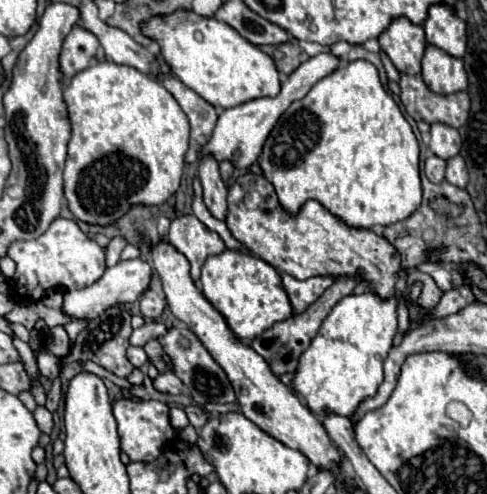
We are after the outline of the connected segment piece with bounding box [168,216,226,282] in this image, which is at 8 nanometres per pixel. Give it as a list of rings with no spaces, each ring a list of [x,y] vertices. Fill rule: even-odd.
[[[178,216],[170,224],[168,242],[188,258],[190,276],[196,282],[200,278],[200,268],[204,260],[212,254],[222,254],[226,250],[224,240],[208,230],[196,216]]]

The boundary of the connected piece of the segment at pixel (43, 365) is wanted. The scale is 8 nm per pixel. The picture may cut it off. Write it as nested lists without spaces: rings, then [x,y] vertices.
[[[44,348],[44,352],[40,352],[40,356],[38,356],[38,368],[40,368],[40,372],[44,372],[44,376],[48,376],[50,380],[54,380],[56,374],[60,372],[58,358],[52,356],[52,352],[48,352],[46,348]]]

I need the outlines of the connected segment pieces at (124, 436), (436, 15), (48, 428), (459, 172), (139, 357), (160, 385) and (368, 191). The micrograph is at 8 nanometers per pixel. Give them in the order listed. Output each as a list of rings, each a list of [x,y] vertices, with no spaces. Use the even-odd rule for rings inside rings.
[[[121,398],[112,405],[112,412],[118,422],[118,434],[122,450],[130,456],[132,462],[154,462],[164,452],[164,446],[174,438],[174,428],[168,418],[168,404],[158,400],[133,402]]]
[[[442,4],[432,6],[424,22],[424,32],[426,44],[440,48],[454,58],[466,54],[466,22],[458,18],[452,8]]]
[[[38,406],[38,408],[36,408],[34,420],[36,420],[38,428],[40,428],[44,434],[50,434],[50,432],[52,432],[52,428],[54,428],[54,418],[52,418],[52,414],[50,414],[44,406]]]
[[[454,156],[446,162],[446,180],[458,188],[466,188],[468,184],[468,170],[464,166],[462,156]]]
[[[130,346],[128,348],[128,360],[136,366],[136,368],[140,368],[146,360],[148,360],[148,356],[146,356],[146,352],[142,350],[142,348],[136,348],[136,346]]]
[[[160,372],[154,378],[154,388],[158,392],[164,392],[164,394],[180,394],[182,382],[180,382],[180,378],[176,378],[174,372]]]
[[[354,60],[354,62],[348,62],[346,66],[342,66],[342,70],[334,70],[332,74],[328,74],[326,78],[322,78],[320,82],[316,82],[312,86],[312,90],[302,98],[302,100],[296,100],[292,102],[292,106],[280,116],[278,124],[274,126],[274,130],[270,132],[264,148],[262,148],[262,154],[258,158],[258,166],[262,170],[262,176],[274,186],[276,190],[276,196],[280,200],[280,206],[296,216],[298,210],[304,206],[304,202],[308,200],[316,200],[320,202],[330,214],[334,214],[338,220],[342,220],[344,224],[352,226],[352,228],[372,228],[372,226],[390,226],[390,224],[396,224],[396,222],[402,222],[406,220],[410,214],[414,214],[418,208],[420,208],[420,202],[422,202],[422,184],[420,184],[420,148],[414,132],[412,132],[412,126],[406,122],[406,118],[402,116],[398,104],[394,102],[394,98],[384,90],[384,86],[380,84],[380,78],[378,78],[378,70],[366,62],[366,60]]]

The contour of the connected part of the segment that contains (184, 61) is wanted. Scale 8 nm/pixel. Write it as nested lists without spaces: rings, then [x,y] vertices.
[[[174,12],[170,16],[150,18],[150,22],[142,24],[142,32],[160,44],[162,56],[164,56],[166,64],[170,66],[170,70],[188,88],[192,88],[198,96],[202,96],[212,106],[234,108],[234,106],[244,104],[244,102],[254,100],[254,98],[264,98],[264,96],[272,98],[280,92],[280,74],[278,74],[274,60],[266,52],[262,52],[260,48],[256,48],[254,44],[244,40],[234,28],[230,28],[224,22],[218,22],[214,18],[202,18],[202,16],[196,16],[192,12]]]

